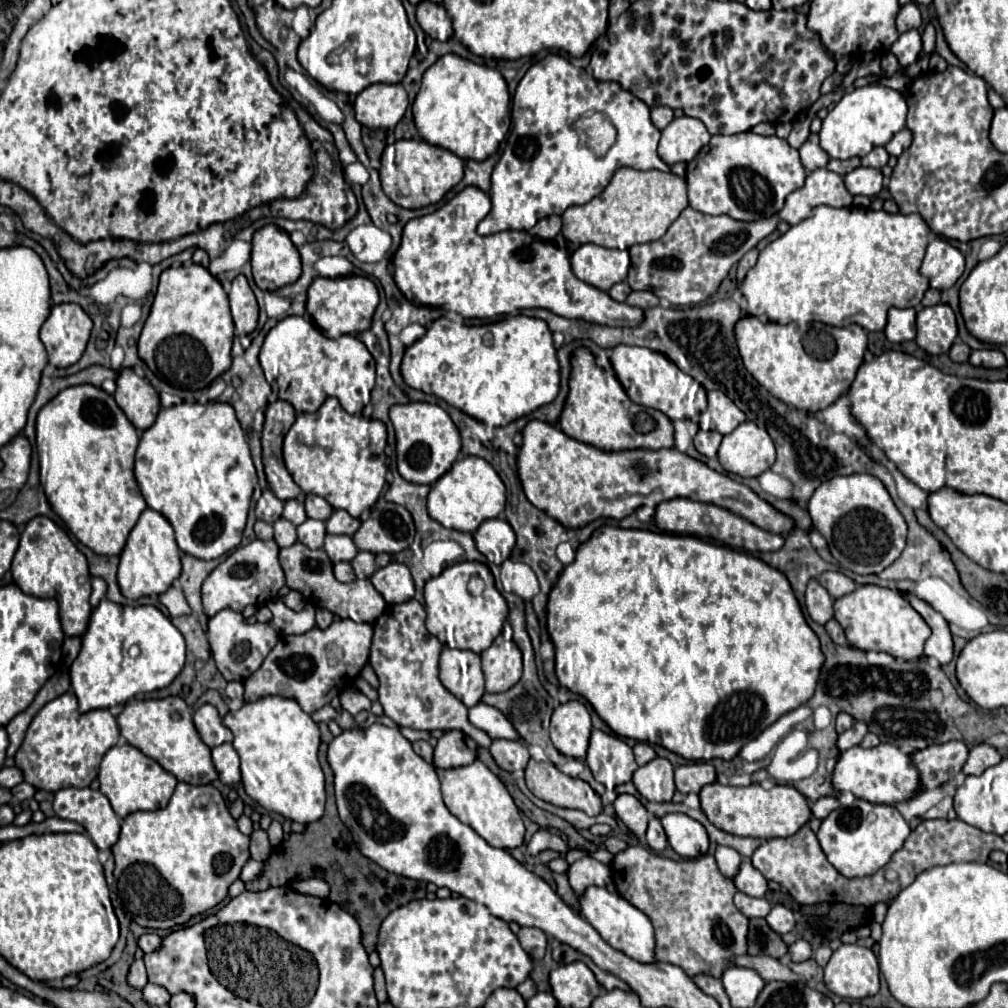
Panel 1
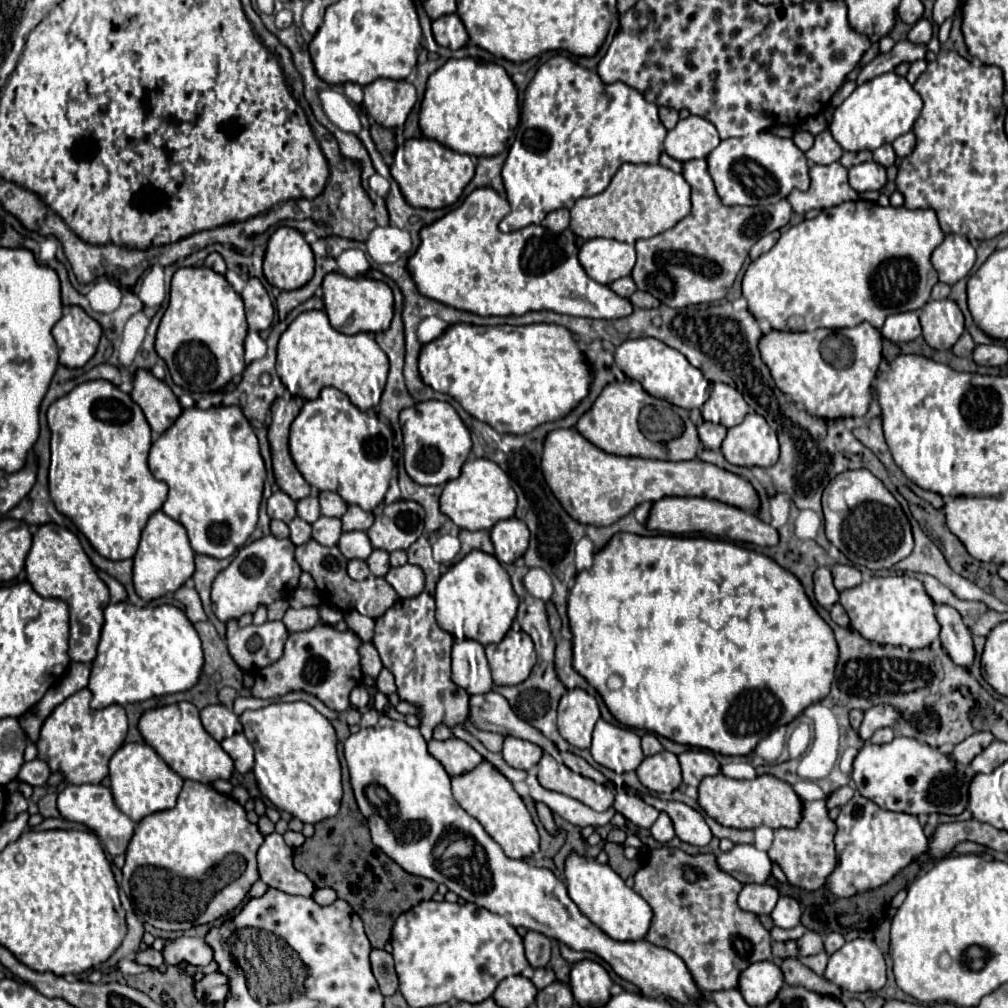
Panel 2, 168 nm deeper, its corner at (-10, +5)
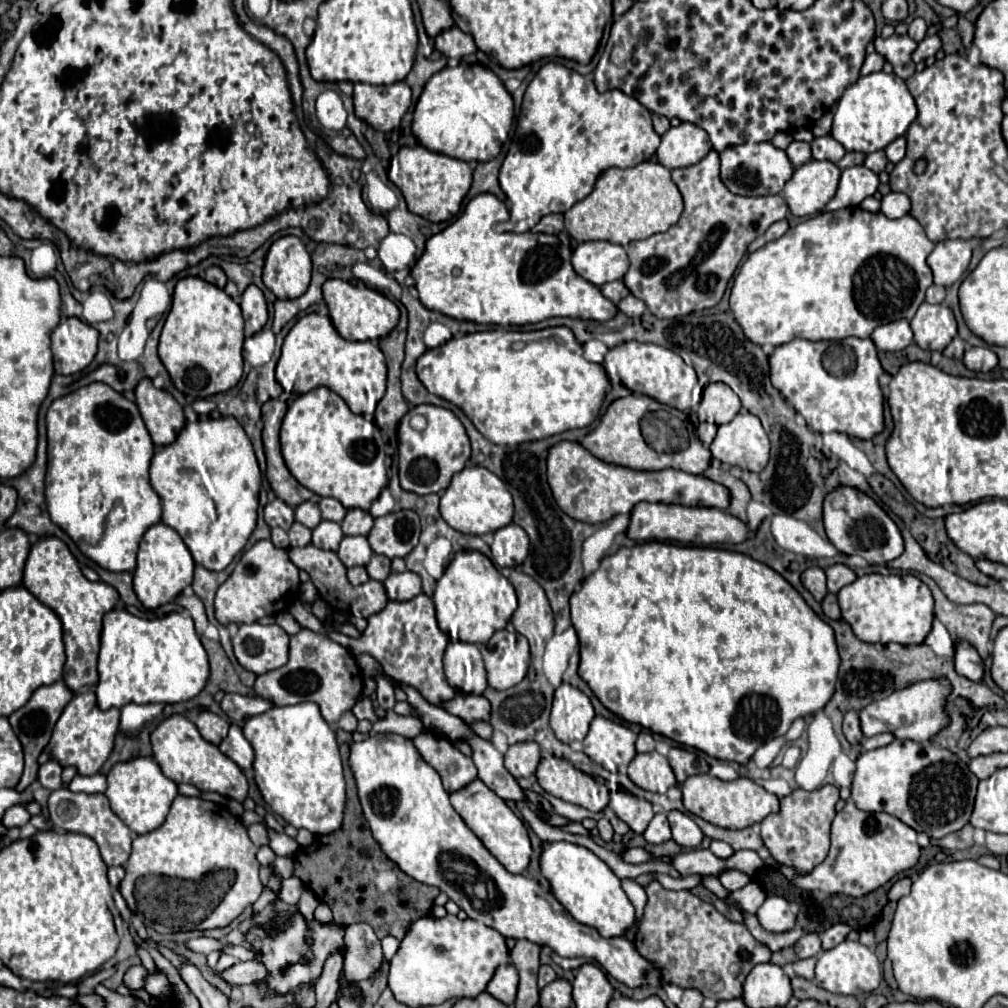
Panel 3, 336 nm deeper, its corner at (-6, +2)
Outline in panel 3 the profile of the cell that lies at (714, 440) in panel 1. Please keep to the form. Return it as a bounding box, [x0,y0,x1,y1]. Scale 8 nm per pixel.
[696,423,716,445]

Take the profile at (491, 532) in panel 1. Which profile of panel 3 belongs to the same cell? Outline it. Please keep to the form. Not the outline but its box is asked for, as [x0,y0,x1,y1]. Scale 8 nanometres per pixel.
[492,523,530,567]

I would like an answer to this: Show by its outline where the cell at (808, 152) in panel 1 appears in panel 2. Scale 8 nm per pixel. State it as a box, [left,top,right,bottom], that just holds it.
[806,130,844,164]

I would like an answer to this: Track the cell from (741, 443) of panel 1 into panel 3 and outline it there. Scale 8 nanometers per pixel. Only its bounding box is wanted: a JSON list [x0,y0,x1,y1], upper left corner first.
[710,411,770,471]

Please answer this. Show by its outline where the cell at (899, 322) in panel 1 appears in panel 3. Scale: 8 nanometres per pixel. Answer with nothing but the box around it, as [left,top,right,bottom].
[872,319,912,351]

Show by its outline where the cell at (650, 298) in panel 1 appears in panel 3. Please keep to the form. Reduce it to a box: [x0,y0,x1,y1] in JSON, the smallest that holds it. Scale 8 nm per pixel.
[616,295,646,319]

